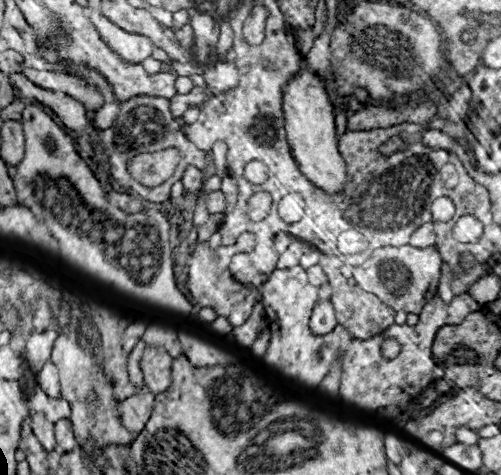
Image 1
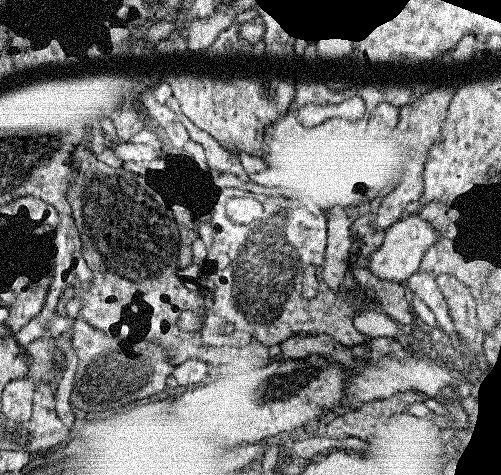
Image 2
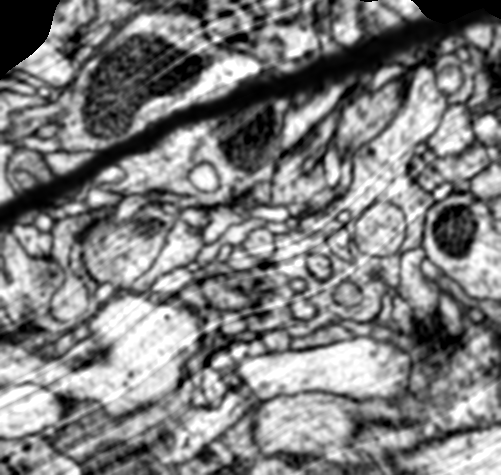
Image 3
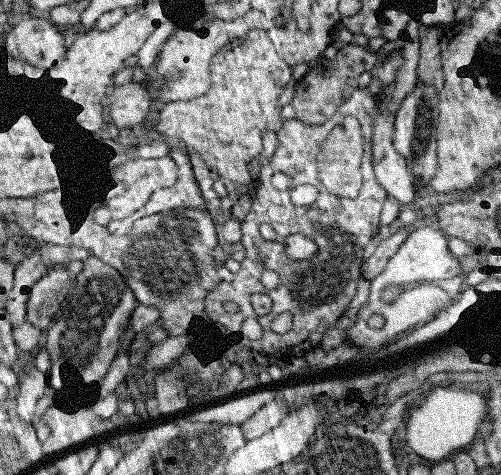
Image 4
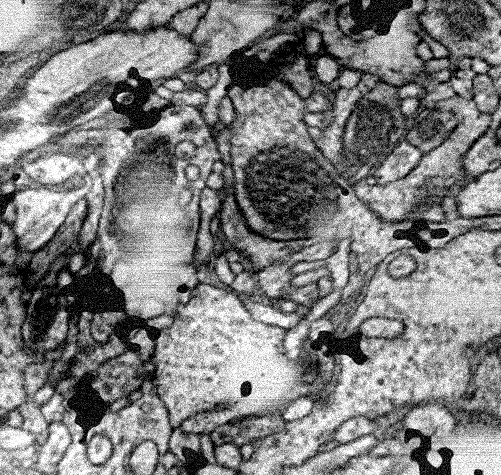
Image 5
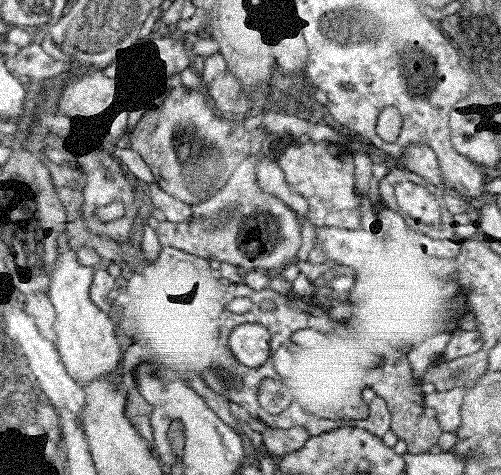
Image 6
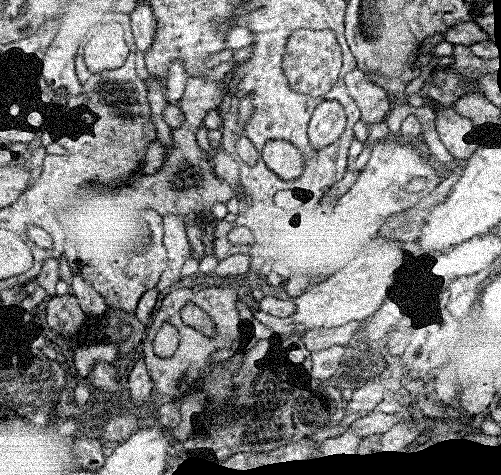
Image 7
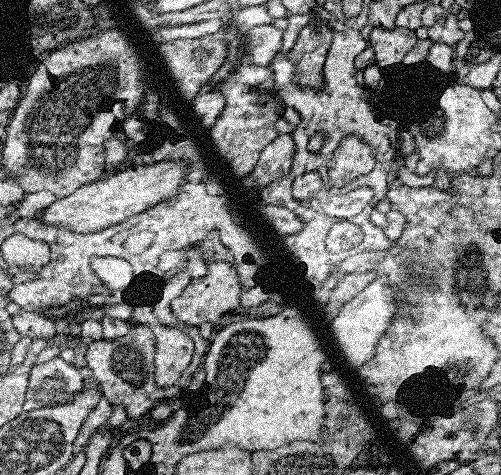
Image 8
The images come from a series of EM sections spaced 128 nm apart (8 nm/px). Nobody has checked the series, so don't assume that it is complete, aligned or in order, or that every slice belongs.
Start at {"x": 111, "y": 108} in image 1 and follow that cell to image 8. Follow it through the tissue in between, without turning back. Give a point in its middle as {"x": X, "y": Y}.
{"x": 119, "y": 415}

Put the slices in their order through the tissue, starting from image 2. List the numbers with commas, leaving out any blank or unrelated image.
2, 5, 4, 6, 7, 3, 8, 1

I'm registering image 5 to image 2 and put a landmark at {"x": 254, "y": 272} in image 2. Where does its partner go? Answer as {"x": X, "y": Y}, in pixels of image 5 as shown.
{"x": 159, "y": 168}

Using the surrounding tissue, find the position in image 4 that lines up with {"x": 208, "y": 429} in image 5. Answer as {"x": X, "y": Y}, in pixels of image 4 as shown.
{"x": 238, "y": 20}

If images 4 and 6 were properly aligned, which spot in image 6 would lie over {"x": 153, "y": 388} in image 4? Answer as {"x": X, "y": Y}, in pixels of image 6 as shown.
{"x": 116, "y": 181}

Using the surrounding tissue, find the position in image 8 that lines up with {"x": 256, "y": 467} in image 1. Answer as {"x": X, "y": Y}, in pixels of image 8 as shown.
{"x": 486, "y": 294}

